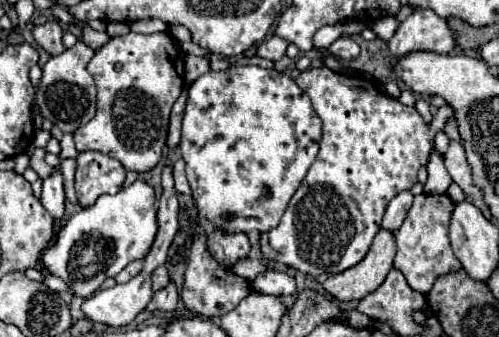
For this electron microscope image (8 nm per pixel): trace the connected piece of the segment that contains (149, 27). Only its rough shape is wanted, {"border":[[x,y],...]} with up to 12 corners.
{"border":[[137,20],[129,24],[133,32],[167,32],[163,20]]}

